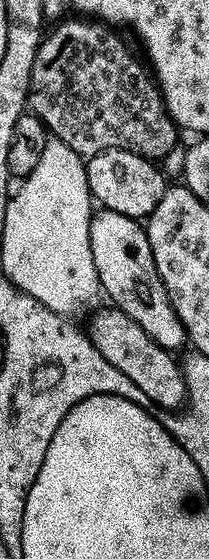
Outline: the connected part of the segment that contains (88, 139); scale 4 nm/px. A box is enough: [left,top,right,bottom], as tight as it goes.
[30,19,181,163]

